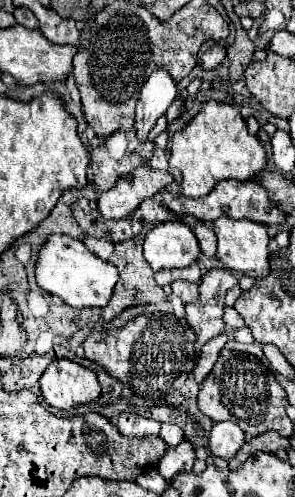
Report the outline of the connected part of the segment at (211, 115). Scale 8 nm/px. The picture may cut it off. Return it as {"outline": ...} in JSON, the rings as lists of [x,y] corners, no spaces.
{"outline":[[[205,101],[201,111],[171,139],[169,165],[183,175],[181,195],[203,197],[221,179],[247,181],[265,167],[265,149],[255,135],[247,131],[247,123],[239,113],[239,107],[229,103]]]}

